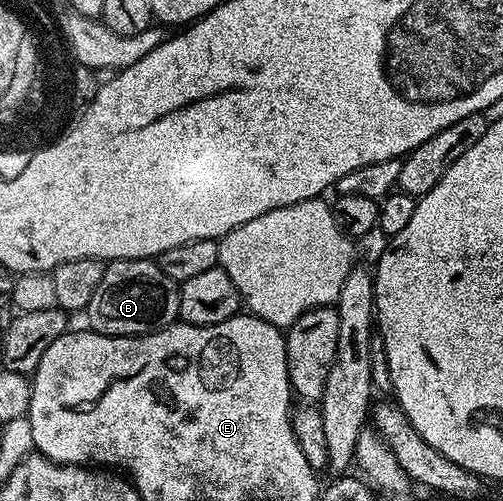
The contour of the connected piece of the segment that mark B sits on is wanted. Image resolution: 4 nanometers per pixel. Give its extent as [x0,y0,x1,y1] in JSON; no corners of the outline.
[86,260,180,337]

